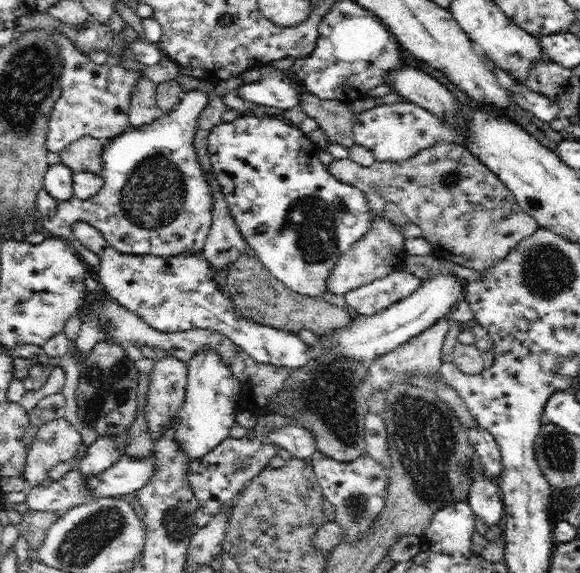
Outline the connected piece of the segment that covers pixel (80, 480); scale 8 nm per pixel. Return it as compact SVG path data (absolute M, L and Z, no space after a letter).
M79 469L67 471L59 480L49 480L42 485L30 485L24 481L22 492L26 494L25 503L30 506L30 510L57 514L66 513L71 508L94 499L93 493L86 488L84 476Z

